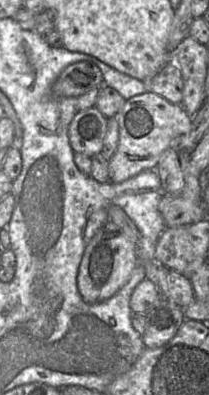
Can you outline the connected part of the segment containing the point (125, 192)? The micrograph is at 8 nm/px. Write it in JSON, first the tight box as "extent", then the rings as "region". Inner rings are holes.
{"extent":[105,169,166,261],"region":[[[157,169],[142,171],[121,183],[108,181],[105,186],[111,187],[106,188],[106,190],[109,190],[109,194],[105,195],[106,200],[110,200],[109,207],[111,205],[117,205],[122,208],[127,216],[134,222],[142,236],[142,246],[146,251],[146,254],[142,256],[142,261],[143,259],[154,259],[155,261],[156,243],[166,228],[163,217],[159,211],[159,203],[163,197],[163,190]]]}

